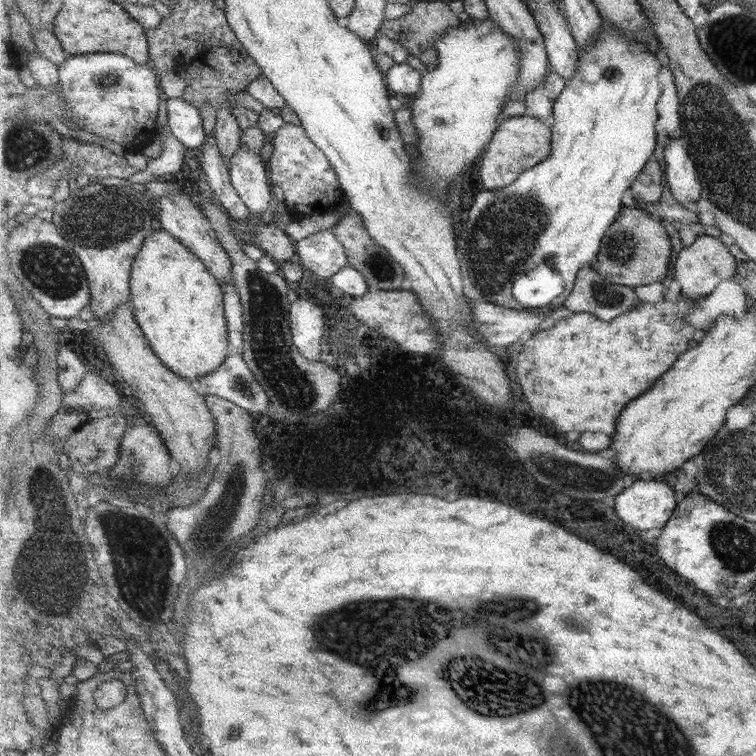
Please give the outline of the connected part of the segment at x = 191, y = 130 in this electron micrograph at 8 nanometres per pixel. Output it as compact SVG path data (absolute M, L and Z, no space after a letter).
M183 97L168 98L166 103L172 133L189 149L202 147L206 141L201 110Z

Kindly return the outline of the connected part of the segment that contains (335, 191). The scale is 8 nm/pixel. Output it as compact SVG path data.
M286 122L271 140L274 151L270 156L270 178L283 190L287 210L296 219L333 213L337 204L345 200L340 177L328 156L309 138L301 124Z

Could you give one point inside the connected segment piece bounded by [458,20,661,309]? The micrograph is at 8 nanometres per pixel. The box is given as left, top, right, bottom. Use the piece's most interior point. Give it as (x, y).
(604, 134)

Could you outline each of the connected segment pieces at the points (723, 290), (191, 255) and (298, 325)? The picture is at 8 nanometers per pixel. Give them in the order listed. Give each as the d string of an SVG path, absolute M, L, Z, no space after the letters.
M734 279L724 280L709 296L697 300L699 308L693 310L693 324L709 331L722 316L745 318L752 305L743 286Z
M164 229L145 239L136 257L130 301L145 338L173 372L191 382L216 371L228 358L230 344L220 280L187 245Z
M297 299L289 311L292 338L305 358L313 362L324 360L325 312L313 300Z

